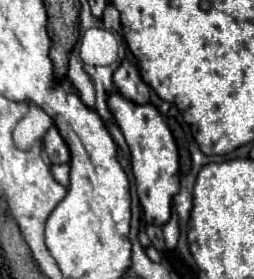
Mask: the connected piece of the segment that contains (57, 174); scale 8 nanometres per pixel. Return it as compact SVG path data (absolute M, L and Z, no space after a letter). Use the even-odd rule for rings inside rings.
M67 164L51 166L51 174L53 174L53 178L55 178L59 184L63 184L65 188L69 186L69 166L67 166Z

